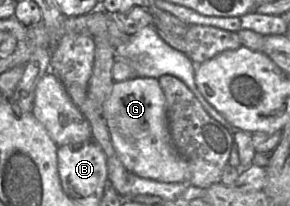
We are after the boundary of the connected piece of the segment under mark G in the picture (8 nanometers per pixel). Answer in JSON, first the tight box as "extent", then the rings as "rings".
{"extent":[103,77,188,182],"rings":[[[133,77],[114,82],[103,112],[113,146],[129,173],[160,182],[188,182],[188,166],[173,145],[167,101],[157,78]]]}

